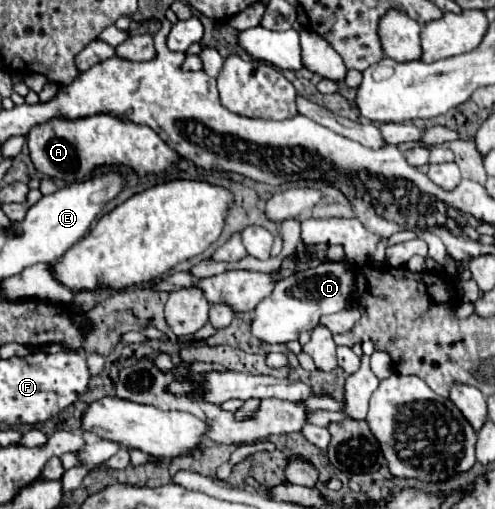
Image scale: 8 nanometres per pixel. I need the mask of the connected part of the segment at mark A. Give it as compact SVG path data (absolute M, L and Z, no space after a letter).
M99 113L81 119L55 117L47 123L35 125L27 133L27 145L31 161L37 171L61 179L65 183L83 181L97 165L129 165L139 175L159 173L177 161L177 153L161 141L161 137L147 125L123 121L115 115Z

